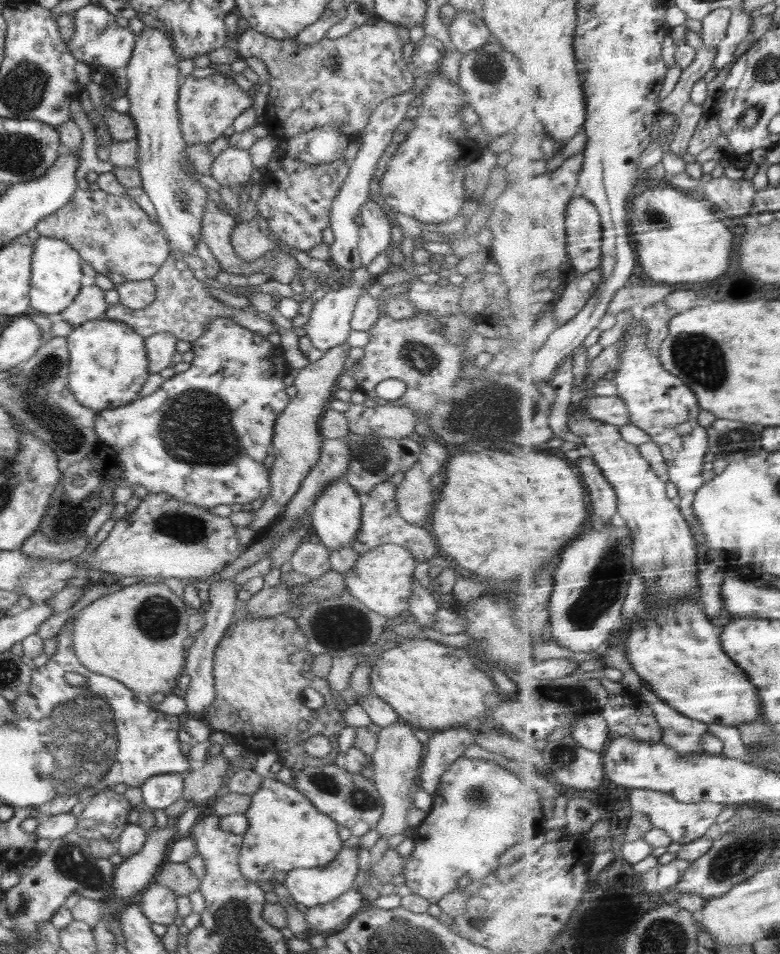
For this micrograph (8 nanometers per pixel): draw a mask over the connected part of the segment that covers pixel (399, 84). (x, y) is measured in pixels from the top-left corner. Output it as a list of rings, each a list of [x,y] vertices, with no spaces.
[[[374,16],[364,24],[340,38],[321,38],[314,44],[300,44],[295,37],[276,40],[260,34],[257,30],[246,29],[235,38],[235,49],[241,58],[254,57],[262,60],[269,75],[270,92],[264,112],[263,124],[275,138],[287,140],[313,128],[336,127],[346,136],[356,139],[366,128],[370,115],[383,100],[409,91],[414,86],[411,66],[404,61],[403,45],[411,42],[409,29],[390,24]]]

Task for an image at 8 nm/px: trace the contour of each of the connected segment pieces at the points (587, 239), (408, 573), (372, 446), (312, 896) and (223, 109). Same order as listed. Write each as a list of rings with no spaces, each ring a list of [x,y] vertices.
[[[575,197],[569,206],[569,256],[580,276],[595,271],[603,263],[605,228],[599,209],[589,198]]]
[[[382,544],[377,548],[358,555],[353,567],[344,572],[347,590],[370,610],[380,613],[386,618],[402,616],[409,607],[409,598],[413,589],[413,577],[417,559],[396,544]]]
[[[348,430],[346,437],[348,440],[344,440],[344,442],[347,442],[348,448],[350,448],[351,464],[348,465],[348,473],[345,480],[359,495],[372,492],[376,484],[384,484],[396,472],[405,473],[408,471],[418,462],[424,451],[421,440],[414,436],[402,439],[382,438],[380,441],[366,442],[360,435],[350,433],[350,430]]]
[[[359,846],[344,847],[338,851],[336,858],[323,867],[295,868],[284,877],[283,886],[288,890],[290,896],[296,903],[311,908],[317,905],[329,904],[342,896],[344,892],[356,886],[355,878],[358,872],[358,850]]]
[[[214,74],[195,78],[188,75],[182,80],[184,83],[179,88],[177,105],[182,136],[189,145],[211,145],[224,134],[228,126],[232,126],[236,118],[244,116],[254,102],[254,99],[230,77]]]

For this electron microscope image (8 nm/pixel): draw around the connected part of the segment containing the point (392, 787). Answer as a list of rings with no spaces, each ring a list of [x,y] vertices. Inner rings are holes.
[[[402,720],[382,728],[376,735],[377,747],[371,756],[372,770],[374,770],[371,781],[383,798],[383,813],[375,830],[380,837],[390,837],[404,833],[407,829],[406,815],[413,807],[410,797],[413,793],[411,788],[417,782],[418,768],[420,768],[426,745],[418,741],[414,735],[414,728]]]

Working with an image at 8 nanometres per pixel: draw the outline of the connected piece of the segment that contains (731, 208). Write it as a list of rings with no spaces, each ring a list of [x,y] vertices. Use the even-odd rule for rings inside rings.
[[[727,174],[703,184],[705,196],[718,206],[720,219],[750,216],[757,203],[758,189],[751,180],[732,179]]]

